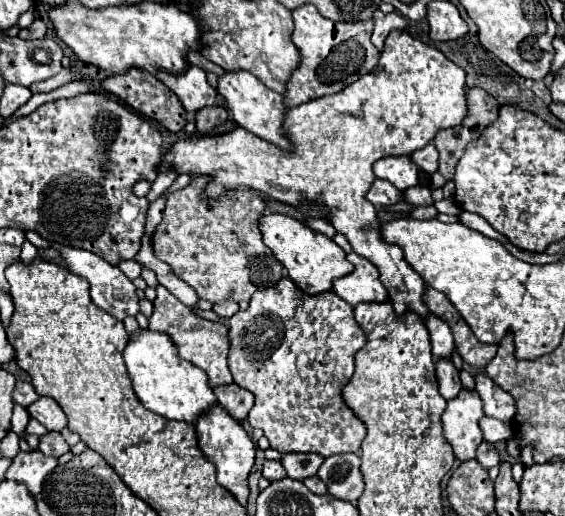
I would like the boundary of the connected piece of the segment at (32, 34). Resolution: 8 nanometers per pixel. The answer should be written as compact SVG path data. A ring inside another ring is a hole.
M34 20L28 28L20 30L20 34L18 34L18 36L20 36L20 38L24 38L24 40L44 38L44 36L46 36L46 26L44 26L44 22L42 22L42 20Z

